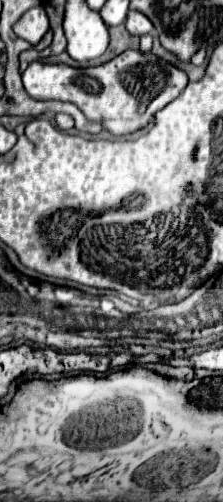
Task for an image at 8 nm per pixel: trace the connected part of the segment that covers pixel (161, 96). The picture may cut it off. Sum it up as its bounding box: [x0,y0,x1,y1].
[22,50,188,136]

